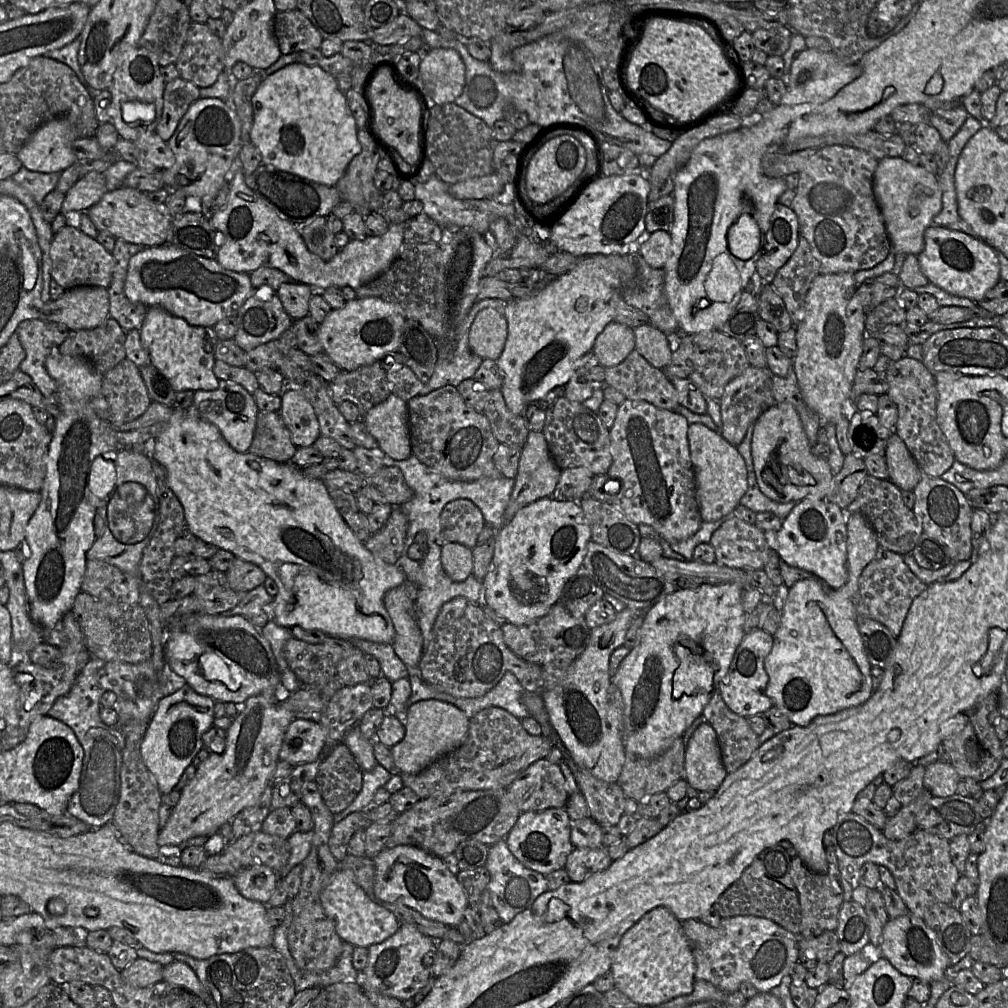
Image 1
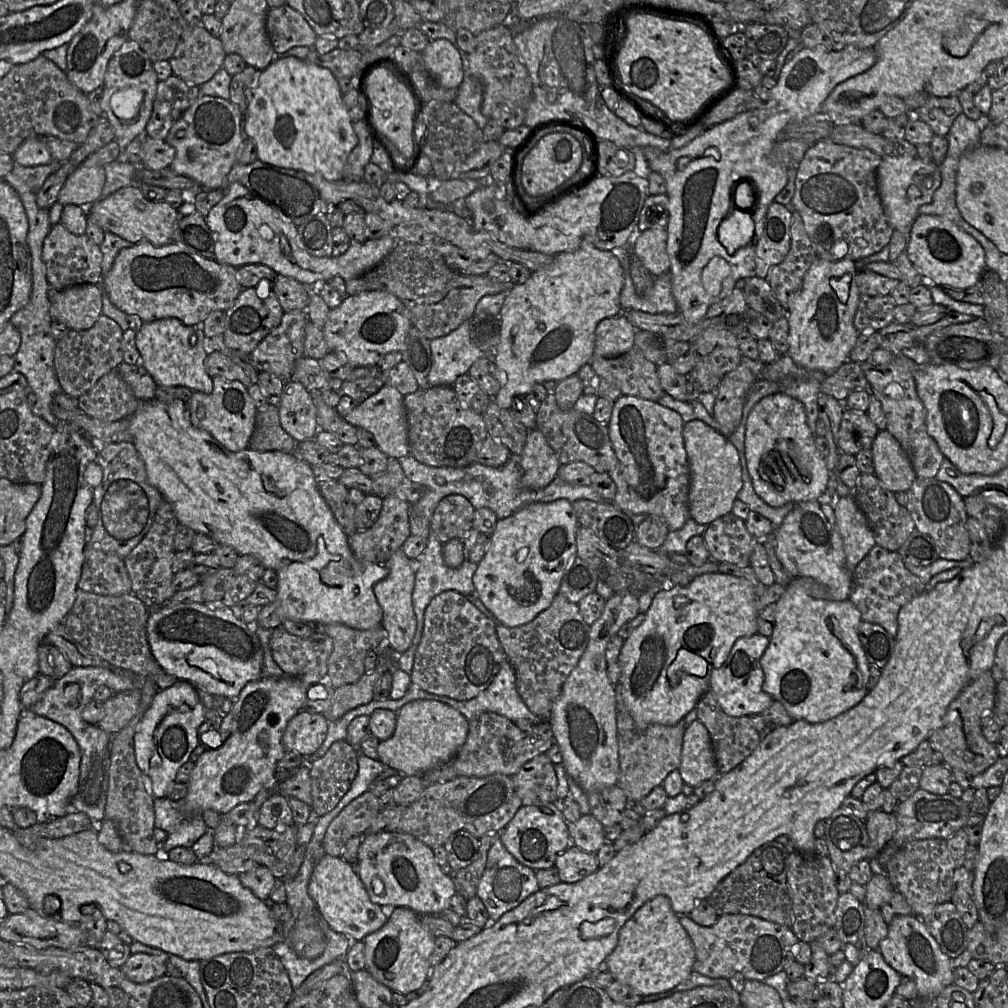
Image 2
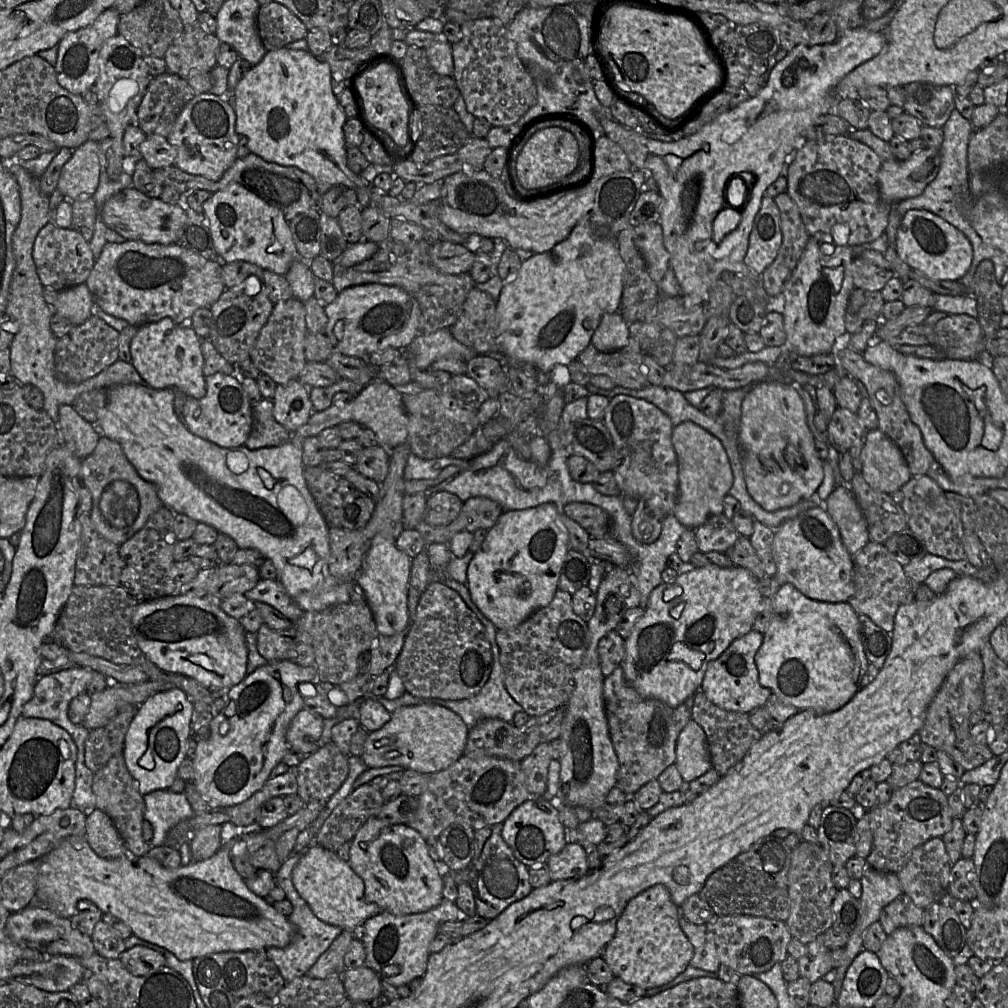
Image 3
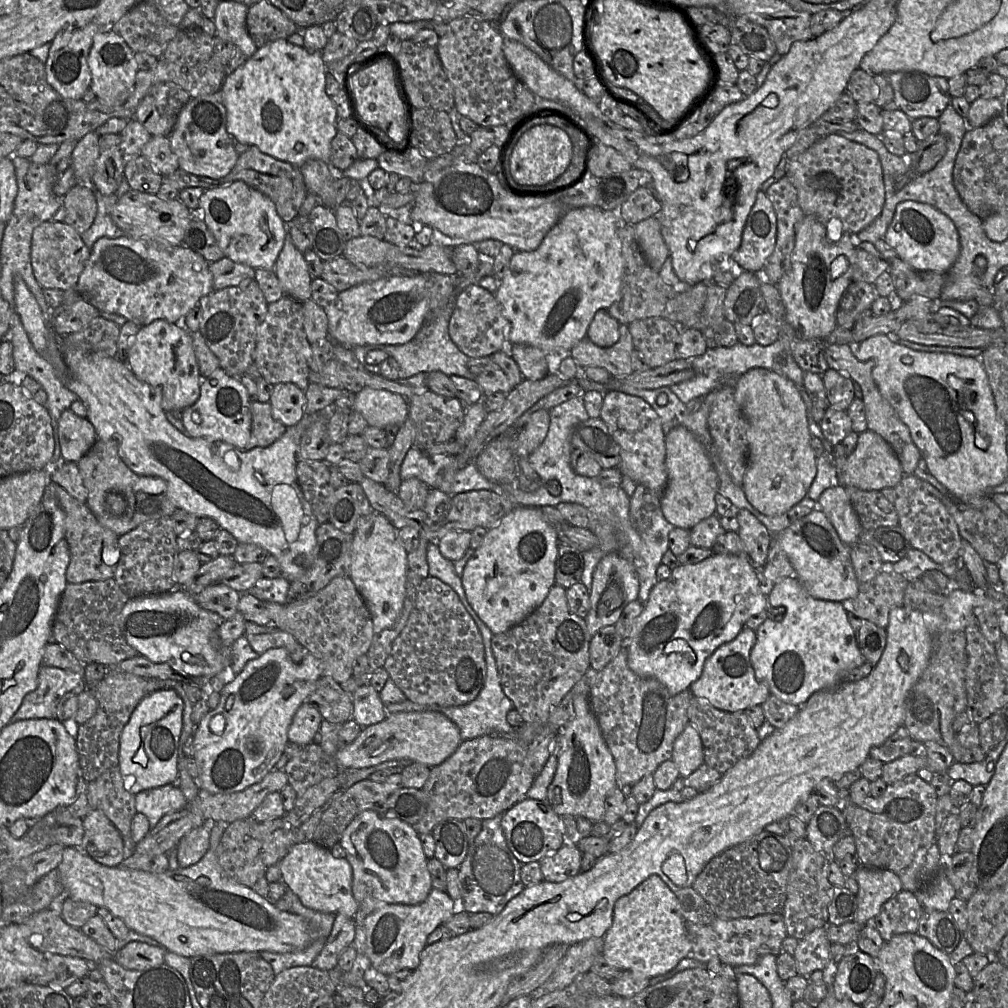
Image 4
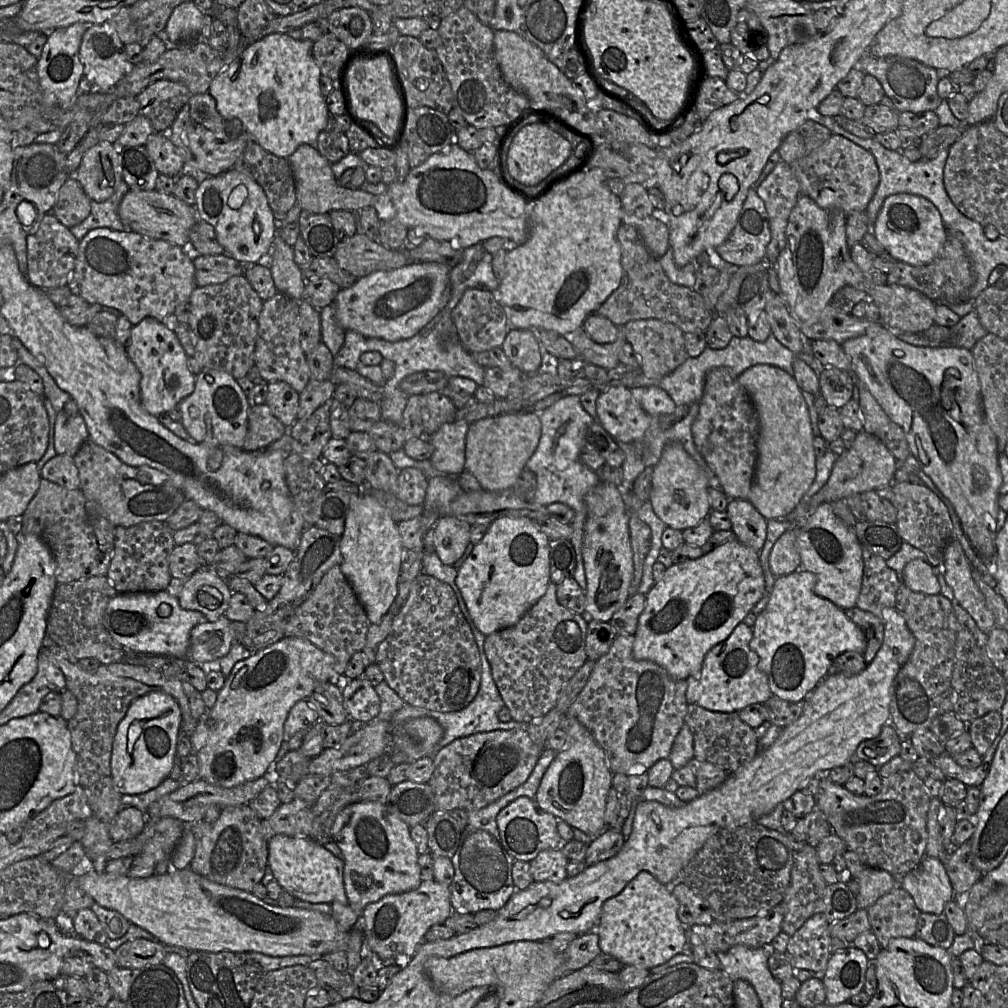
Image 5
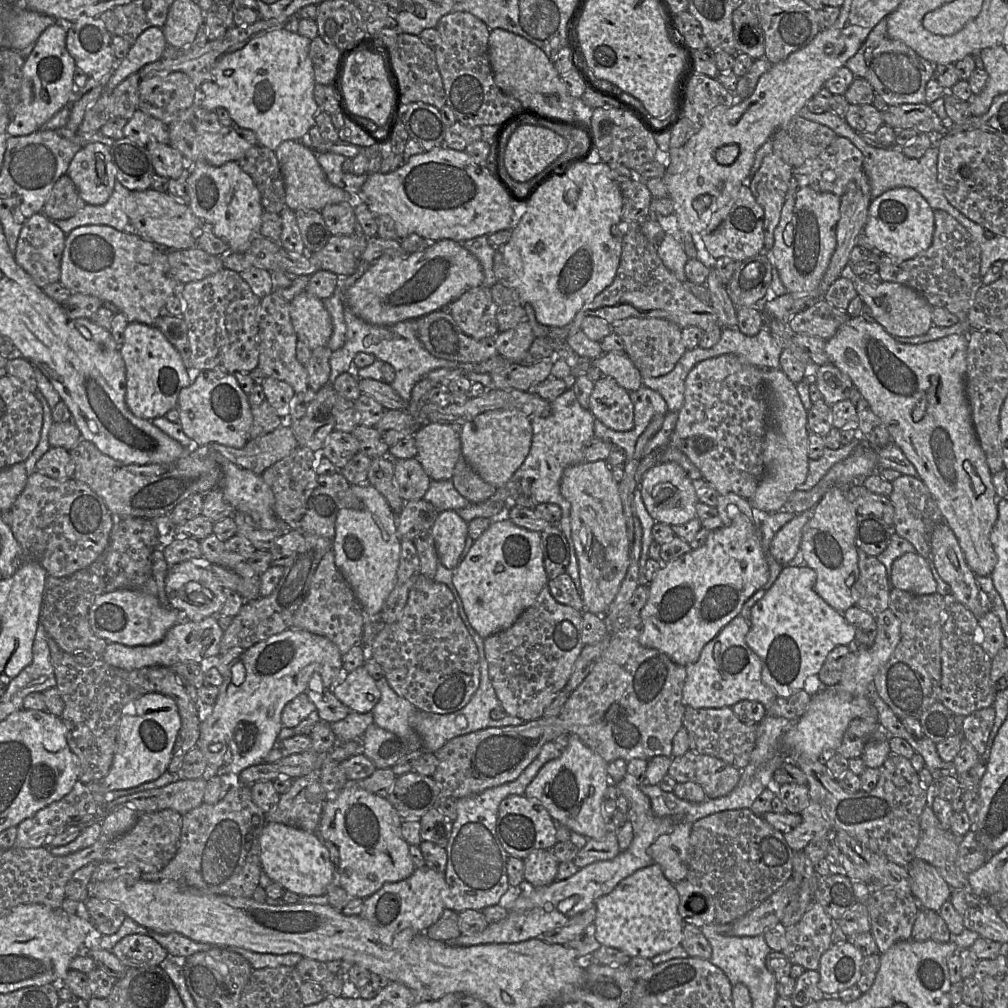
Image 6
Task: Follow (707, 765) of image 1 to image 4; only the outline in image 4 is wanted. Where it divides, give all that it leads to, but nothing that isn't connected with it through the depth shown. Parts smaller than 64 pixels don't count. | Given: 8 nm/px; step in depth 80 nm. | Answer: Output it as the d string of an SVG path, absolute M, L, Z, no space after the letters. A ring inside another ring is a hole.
M688 723L676 738L671 760L681 778L686 778L704 763L703 745L698 731Z

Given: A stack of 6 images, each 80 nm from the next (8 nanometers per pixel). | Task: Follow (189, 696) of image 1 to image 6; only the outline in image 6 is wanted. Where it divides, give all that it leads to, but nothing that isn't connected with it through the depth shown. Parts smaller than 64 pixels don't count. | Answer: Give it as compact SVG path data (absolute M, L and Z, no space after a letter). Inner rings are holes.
M147 693L130 701L123 710L117 729L115 754L109 773L100 779L100 792L130 789L159 778L167 771L181 727L175 701L161 693Z

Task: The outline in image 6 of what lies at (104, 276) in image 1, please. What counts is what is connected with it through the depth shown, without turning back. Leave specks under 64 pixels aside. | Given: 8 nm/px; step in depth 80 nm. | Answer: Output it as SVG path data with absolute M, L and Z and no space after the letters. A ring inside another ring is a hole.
M44 213L34 214L23 225L13 255L16 262L40 288L60 281L61 259L65 247L65 239L66 234Z

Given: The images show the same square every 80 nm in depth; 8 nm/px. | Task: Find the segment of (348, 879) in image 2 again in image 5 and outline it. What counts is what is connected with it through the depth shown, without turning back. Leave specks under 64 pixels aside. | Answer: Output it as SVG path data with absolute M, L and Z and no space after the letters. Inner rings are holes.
M276 835L268 843L268 866L271 868L275 880L292 894L295 898L311 903L332 903L338 901L349 904L349 899L344 887L344 861L334 856L322 844L310 837L290 837Z

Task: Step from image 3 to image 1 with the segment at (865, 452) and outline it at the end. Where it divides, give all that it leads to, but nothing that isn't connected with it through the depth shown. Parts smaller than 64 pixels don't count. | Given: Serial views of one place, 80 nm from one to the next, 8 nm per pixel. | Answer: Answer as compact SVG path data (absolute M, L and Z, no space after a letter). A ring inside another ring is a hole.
M896 434L887 439L884 452L889 480L902 491L912 491L920 481L922 471L906 444Z

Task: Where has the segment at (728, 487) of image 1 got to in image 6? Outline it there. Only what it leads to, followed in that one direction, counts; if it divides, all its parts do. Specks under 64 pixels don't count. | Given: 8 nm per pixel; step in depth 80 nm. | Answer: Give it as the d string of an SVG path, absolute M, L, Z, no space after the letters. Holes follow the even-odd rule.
M675 462L657 463L651 467L641 480L640 491L648 513L656 522L673 526L685 524L696 518L698 499L692 479Z

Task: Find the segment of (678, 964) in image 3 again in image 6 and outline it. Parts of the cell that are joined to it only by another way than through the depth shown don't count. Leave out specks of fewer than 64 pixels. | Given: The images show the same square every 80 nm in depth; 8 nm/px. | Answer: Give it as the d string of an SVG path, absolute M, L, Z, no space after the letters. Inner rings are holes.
M657 863L623 879L610 893L597 899L594 907L595 938L602 946L619 949L631 958L651 960L681 945L685 923L678 911L679 895Z

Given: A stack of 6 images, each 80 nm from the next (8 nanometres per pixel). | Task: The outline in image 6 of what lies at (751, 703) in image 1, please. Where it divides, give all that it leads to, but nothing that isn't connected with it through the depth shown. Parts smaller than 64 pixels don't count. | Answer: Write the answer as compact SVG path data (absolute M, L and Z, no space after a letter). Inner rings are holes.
M741 616L734 617L702 649L699 659L685 666L686 680L682 690L682 703L693 708L732 707L742 700L758 701L767 710L778 695L762 680L762 663L747 645L750 625Z

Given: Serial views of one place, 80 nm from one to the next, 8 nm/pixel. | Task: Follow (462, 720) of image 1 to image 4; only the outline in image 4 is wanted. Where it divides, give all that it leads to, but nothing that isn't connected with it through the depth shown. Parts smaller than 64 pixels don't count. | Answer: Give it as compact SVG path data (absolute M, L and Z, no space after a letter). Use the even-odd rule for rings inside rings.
M399 712L362 728L359 736L339 749L334 757L342 769L373 767L397 759L419 762L432 768L448 759L462 741L457 725L442 713Z

